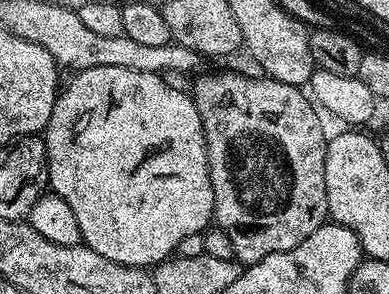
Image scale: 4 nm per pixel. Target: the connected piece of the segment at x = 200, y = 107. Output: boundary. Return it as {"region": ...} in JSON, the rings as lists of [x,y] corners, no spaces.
{"region":[[[223,70],[220,74],[203,74],[199,79],[194,79],[193,82],[193,97],[195,100],[195,107],[201,118],[201,124],[203,125],[203,136],[205,138],[205,144],[207,145],[207,167],[209,168],[209,180],[213,184],[213,200],[215,201],[215,217],[214,221],[221,227],[222,230],[227,232],[229,240],[233,240],[233,252],[235,258],[240,263],[250,264],[257,260],[265,260],[265,256],[269,256],[273,252],[285,252],[289,248],[297,248],[297,244],[301,244],[301,240],[305,240],[305,236],[310,236],[313,232],[317,232],[317,228],[328,221],[329,215],[327,212],[327,197],[325,196],[325,152],[327,151],[327,138],[325,133],[323,134],[323,126],[319,123],[319,117],[321,117],[320,111],[317,109],[314,101],[300,87],[290,86],[289,84],[281,84],[281,80],[273,80],[266,76],[258,76],[254,78],[251,74],[234,74],[231,70]]]}

